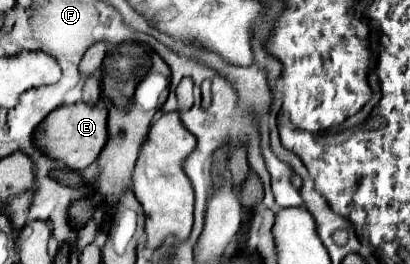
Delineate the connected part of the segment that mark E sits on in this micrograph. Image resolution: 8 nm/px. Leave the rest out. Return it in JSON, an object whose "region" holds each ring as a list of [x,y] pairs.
{"region":[[[83,101],[59,107],[43,121],[35,135],[35,141],[55,161],[63,161],[69,169],[81,171],[99,157],[103,145],[107,143],[107,107],[103,103],[89,105]]]}

